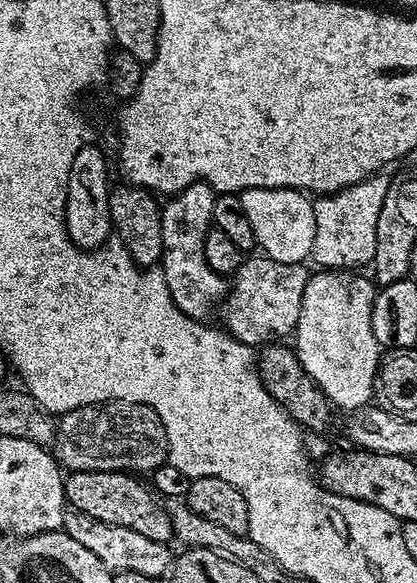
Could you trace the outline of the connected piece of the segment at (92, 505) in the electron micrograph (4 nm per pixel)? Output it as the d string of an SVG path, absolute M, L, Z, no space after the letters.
M70 472L64 478L65 500L78 513L86 513L103 523L131 527L131 531L139 531L139 535L147 535L147 539L168 542L173 537L173 524L166 506L164 504L161 506L162 502L148 488L145 490L137 481L140 480L136 476L126 472Z

